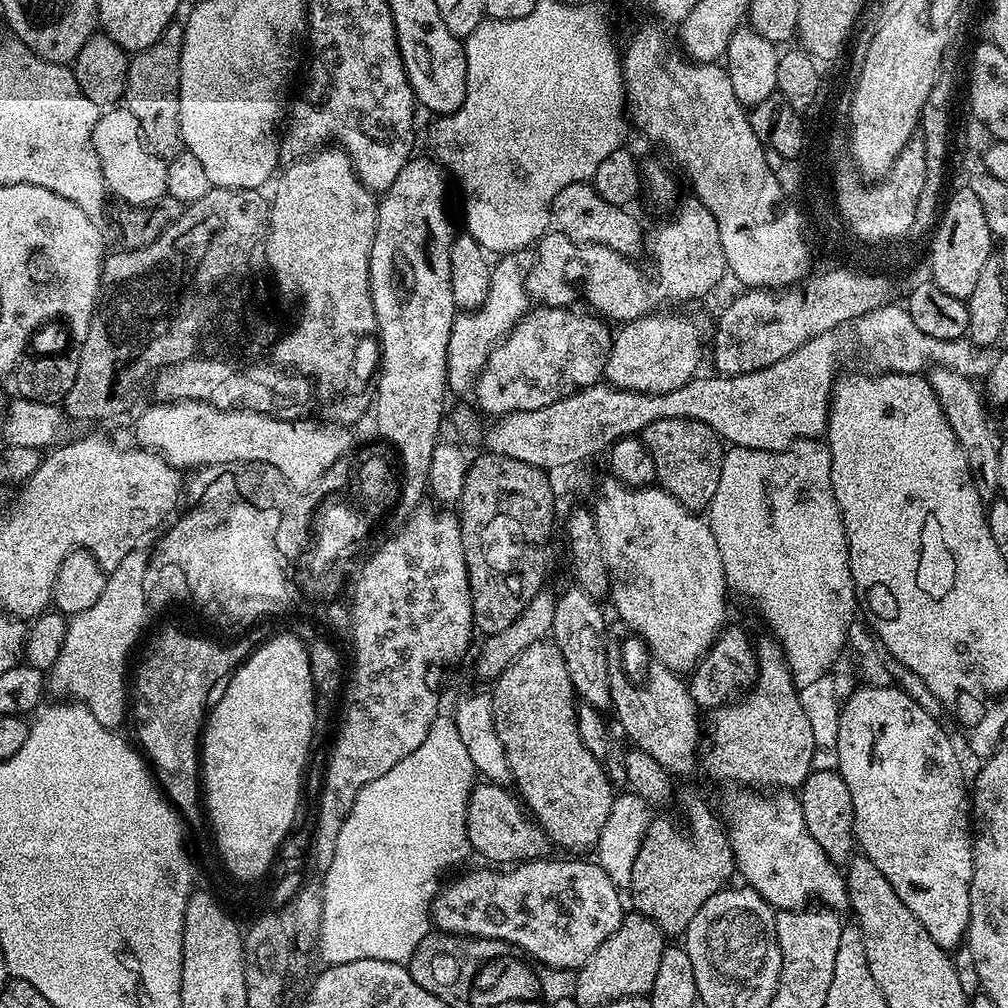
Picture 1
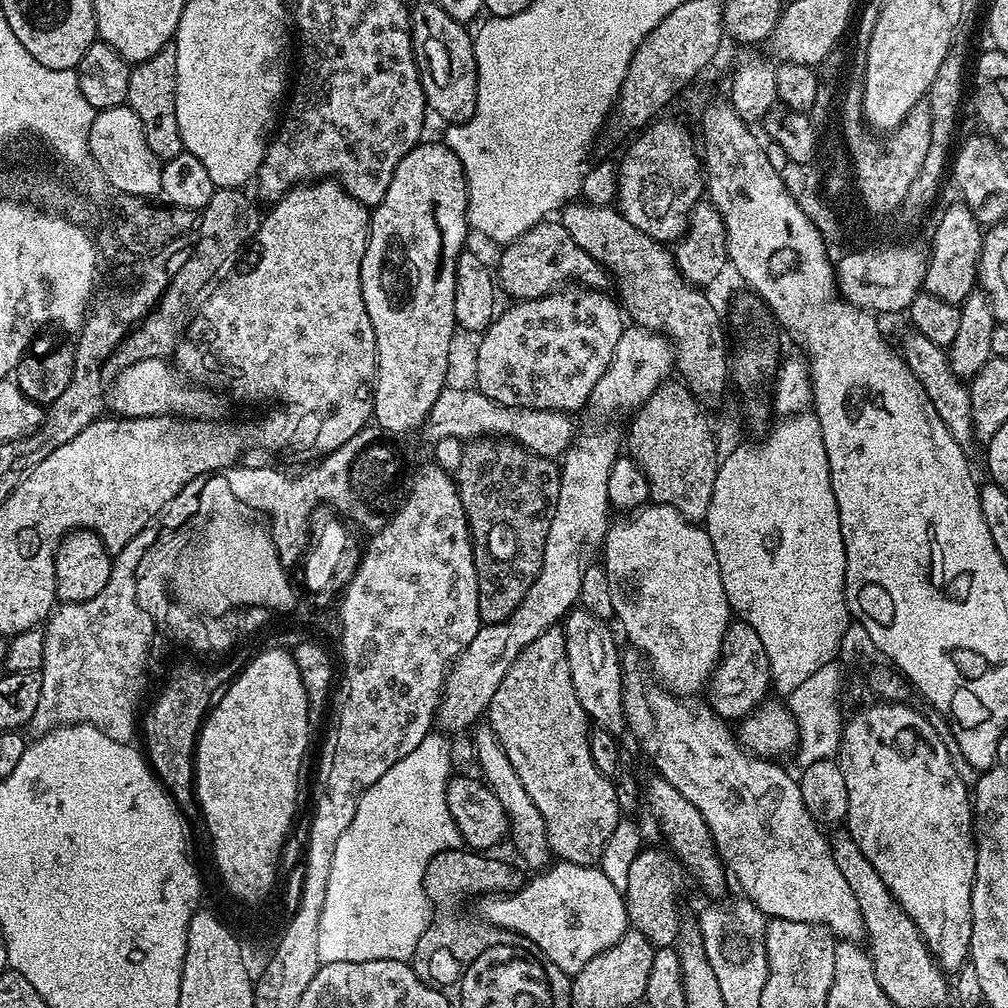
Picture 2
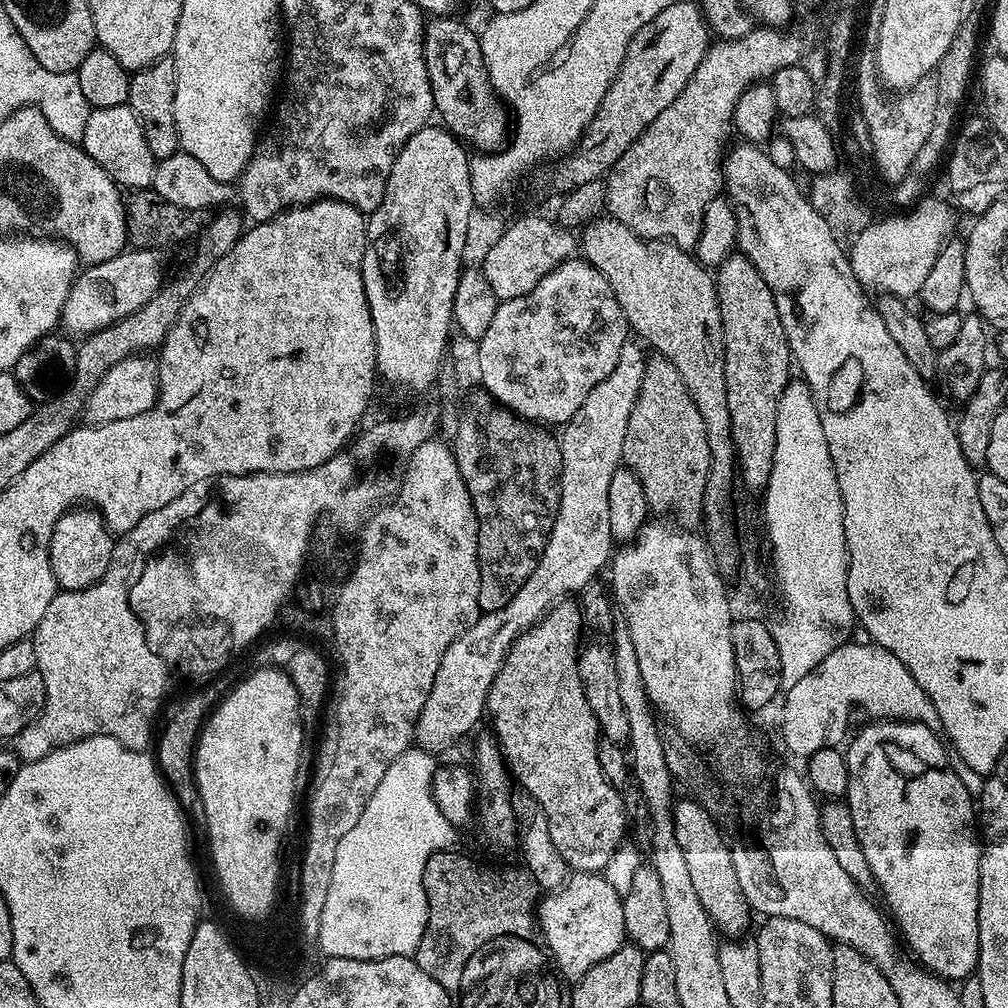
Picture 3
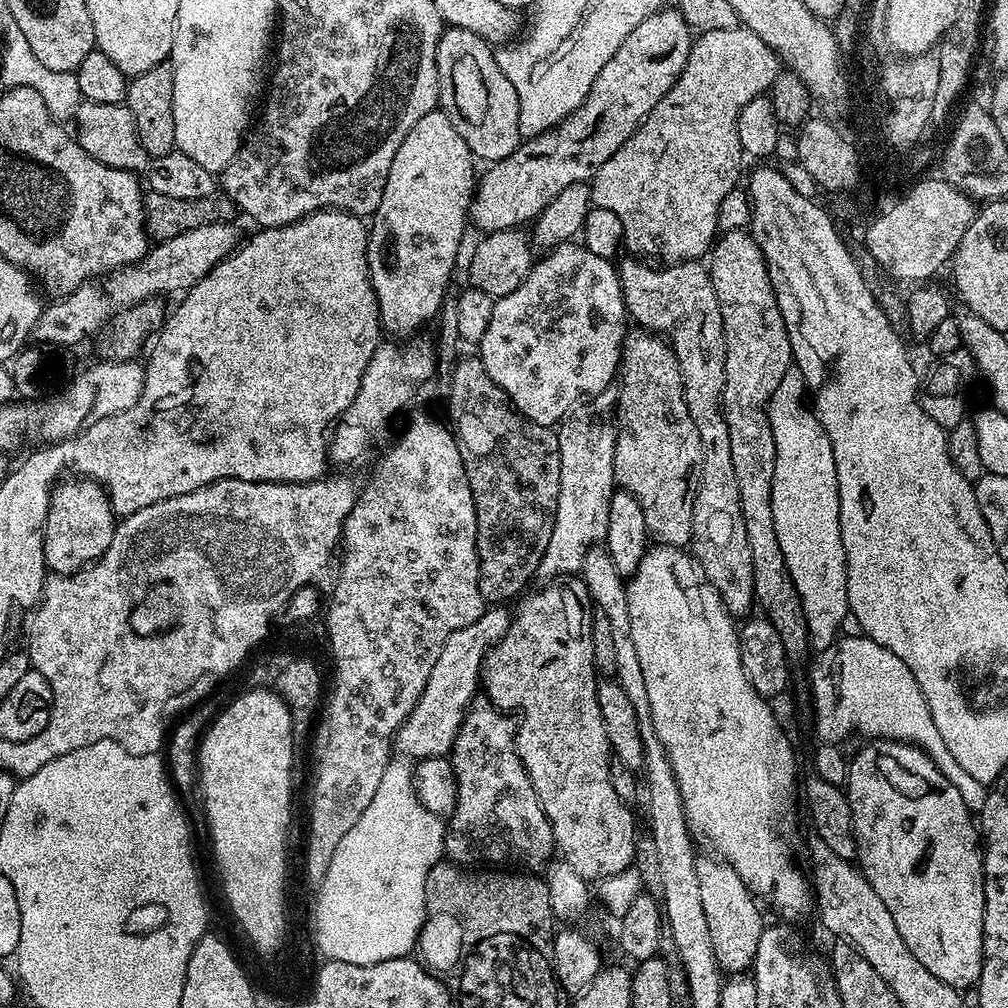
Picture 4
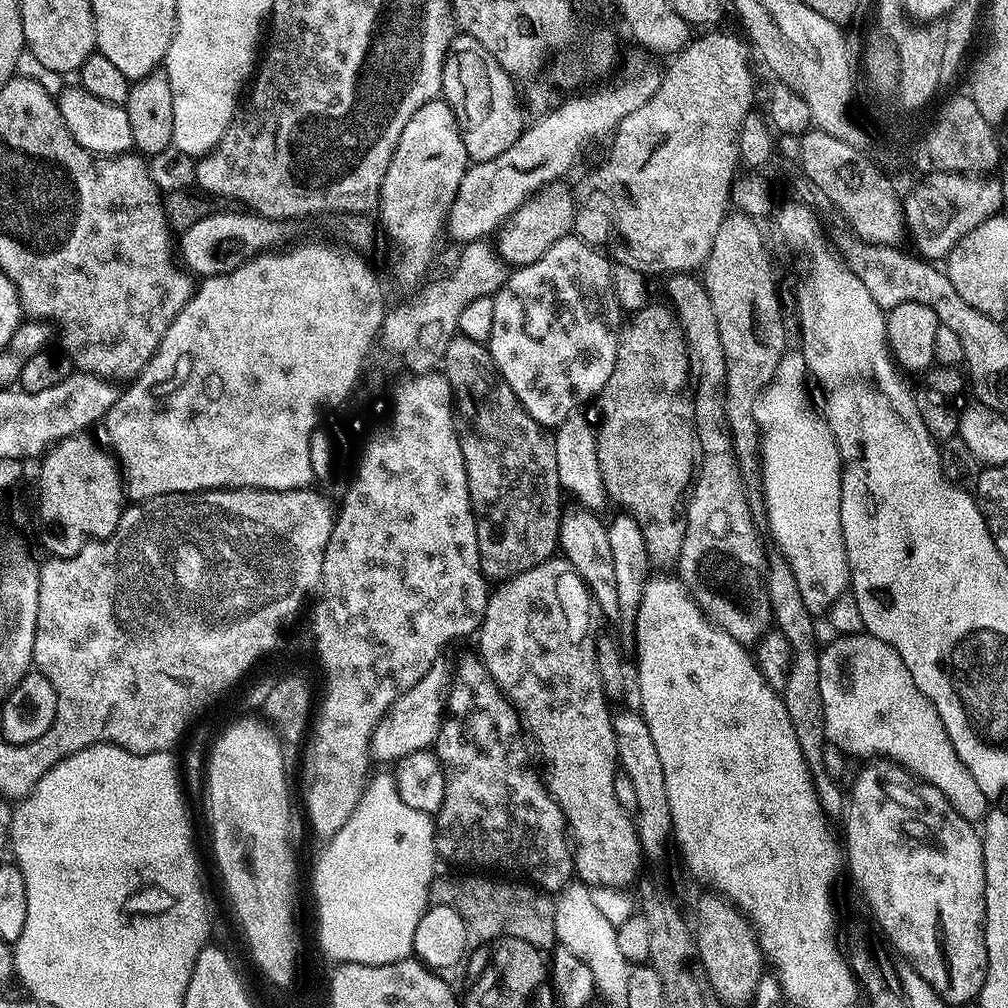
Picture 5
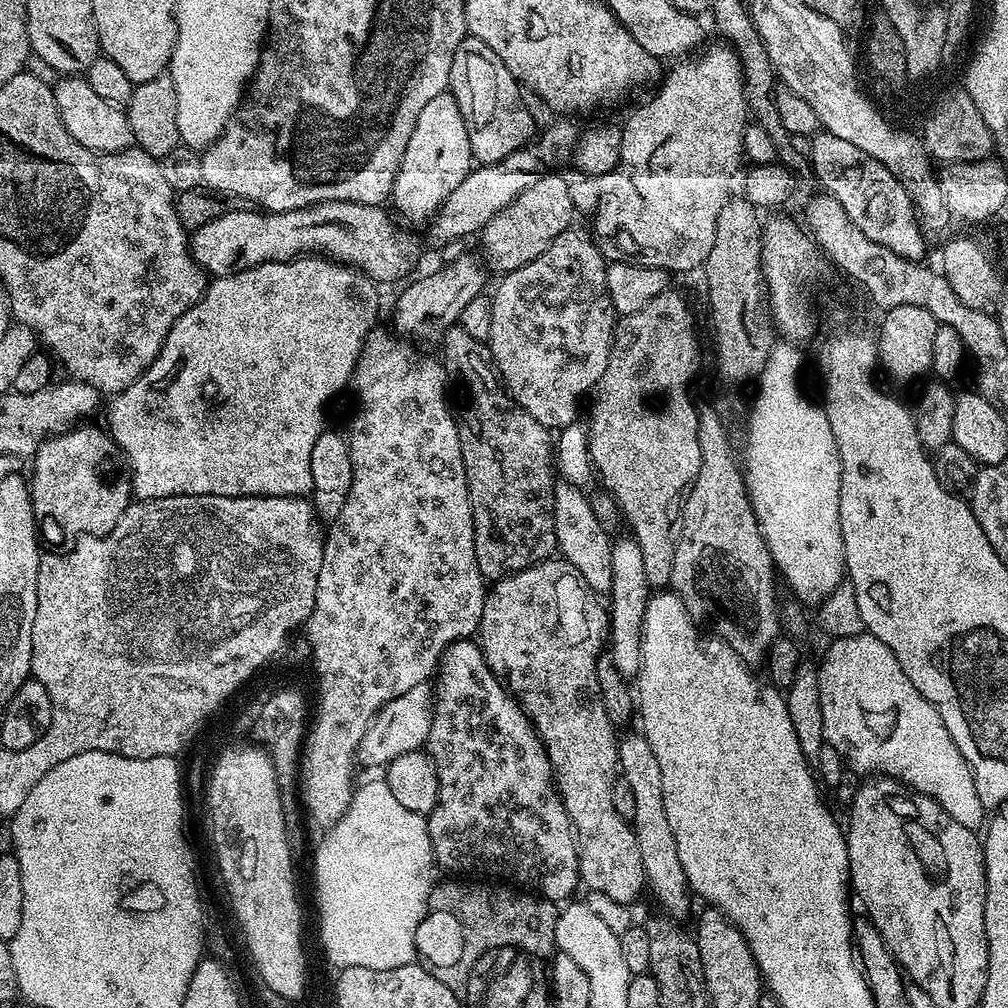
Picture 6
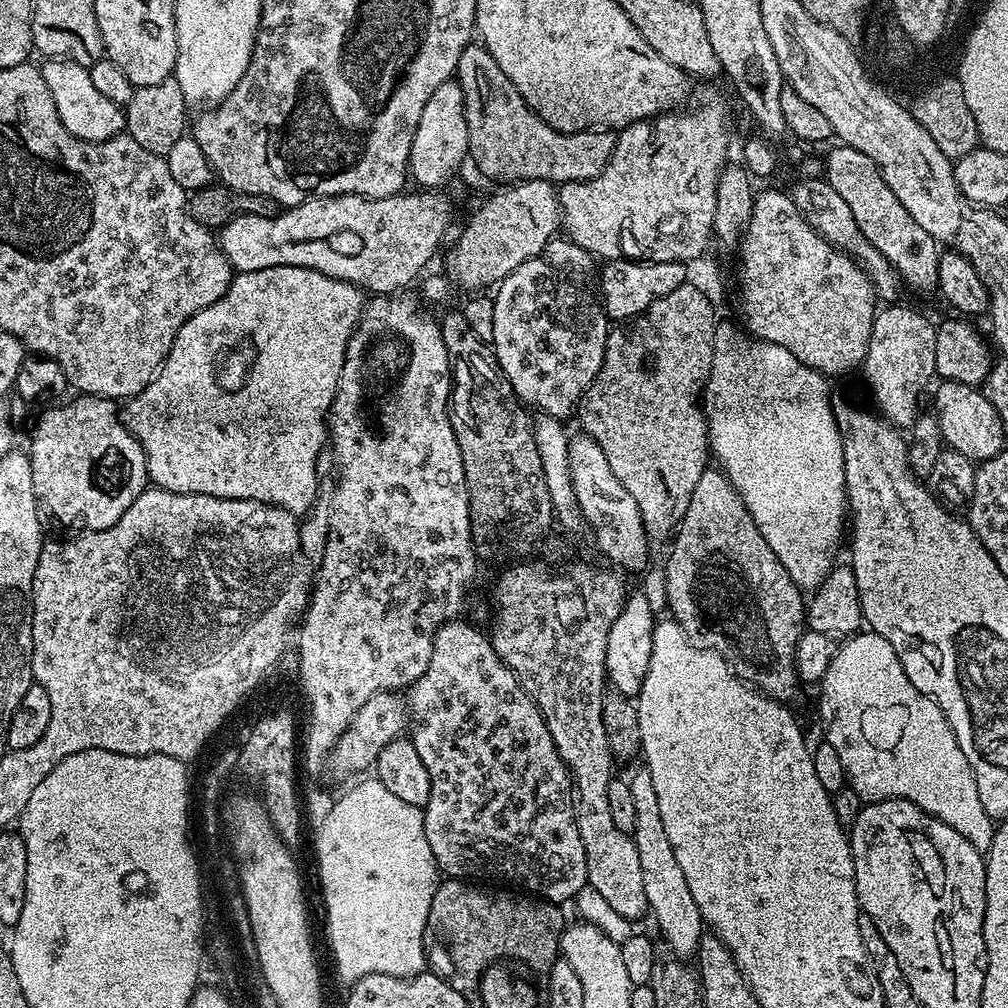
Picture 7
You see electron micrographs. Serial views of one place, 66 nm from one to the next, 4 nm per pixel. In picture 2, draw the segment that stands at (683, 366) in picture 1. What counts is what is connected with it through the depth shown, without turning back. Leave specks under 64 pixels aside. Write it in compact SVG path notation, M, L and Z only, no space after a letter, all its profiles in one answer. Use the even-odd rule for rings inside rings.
M625 327L622 338L618 338L618 346L614 346L614 358L610 358L606 374L602 374L598 386L594 386L587 407L596 412L635 410L671 377L668 376L671 372L674 372L674 349L668 337L650 328Z

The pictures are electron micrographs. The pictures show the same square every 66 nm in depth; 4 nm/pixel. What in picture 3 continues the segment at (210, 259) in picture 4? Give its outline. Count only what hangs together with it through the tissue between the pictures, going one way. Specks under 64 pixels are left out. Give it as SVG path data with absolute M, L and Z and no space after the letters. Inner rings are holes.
M133 247L101 264L87 265L77 275L62 306L59 327L65 328L63 331L69 337L83 338L140 309L150 298L156 296L166 283L164 260L160 256L163 255L159 251Z

